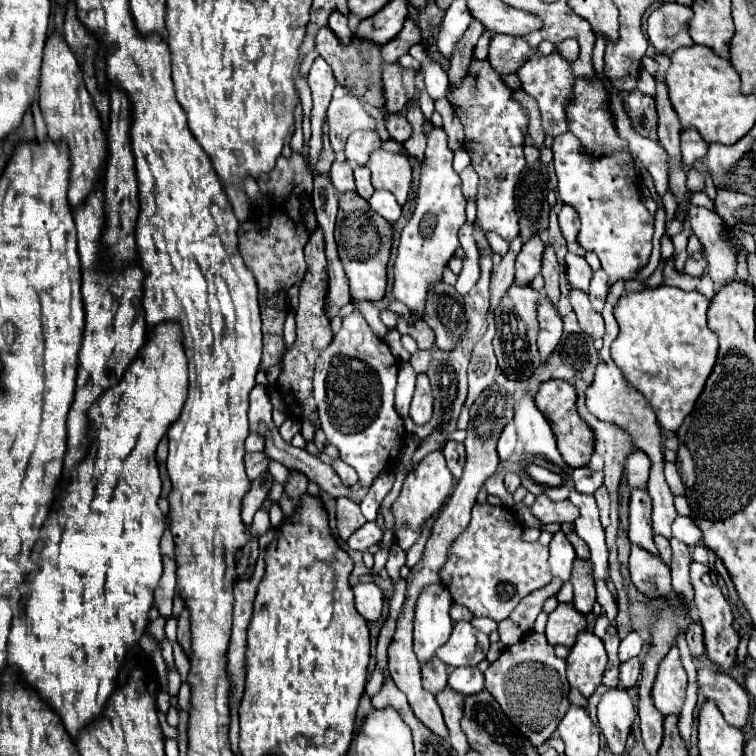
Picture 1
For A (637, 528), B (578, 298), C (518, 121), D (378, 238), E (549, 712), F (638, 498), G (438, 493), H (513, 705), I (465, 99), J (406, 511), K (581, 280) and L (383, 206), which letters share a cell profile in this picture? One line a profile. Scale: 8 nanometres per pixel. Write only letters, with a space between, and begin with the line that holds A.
A F
B
C I
D
E H
G J
K
L

